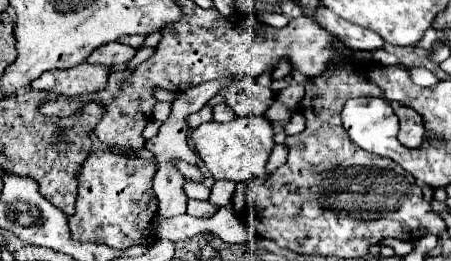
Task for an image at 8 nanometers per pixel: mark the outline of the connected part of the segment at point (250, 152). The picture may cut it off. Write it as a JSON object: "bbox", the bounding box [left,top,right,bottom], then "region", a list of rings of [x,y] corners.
{"bbox":[191,116,273,182],"region":[[[235,116],[231,122],[205,122],[191,132],[195,152],[215,180],[245,182],[251,176],[267,176],[265,164],[273,150],[273,128],[267,118]]]}

